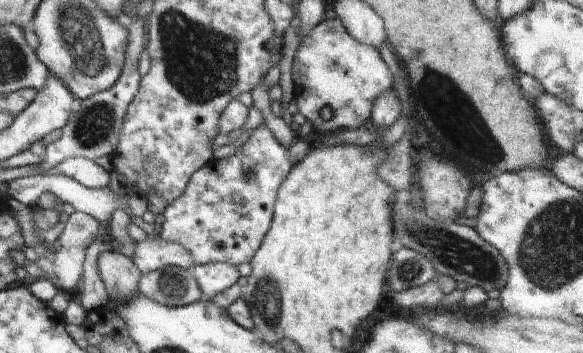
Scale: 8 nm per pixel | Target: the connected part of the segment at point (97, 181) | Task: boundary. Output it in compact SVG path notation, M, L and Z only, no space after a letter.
M67 158L57 168L46 173L65 174L87 188L107 188L110 182L110 173L93 160L82 158Z

